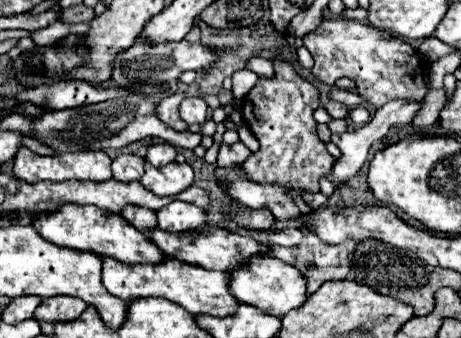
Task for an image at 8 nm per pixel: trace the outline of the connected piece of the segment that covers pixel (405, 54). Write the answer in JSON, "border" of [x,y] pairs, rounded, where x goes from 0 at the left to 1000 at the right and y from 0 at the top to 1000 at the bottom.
{"border":[[[703,53],[694,65],[694,83],[668,95],[668,107],[659,107],[655,118],[681,166],[685,237],[703,249],[725,249],[742,225],[764,231],[772,243],[777,278],[816,325],[859,290],[911,302],[928,272],[924,207],[911,160],[885,124],[842,95],[816,95],[811,83],[768,59]]]}

